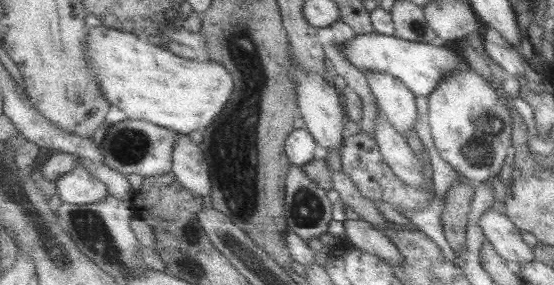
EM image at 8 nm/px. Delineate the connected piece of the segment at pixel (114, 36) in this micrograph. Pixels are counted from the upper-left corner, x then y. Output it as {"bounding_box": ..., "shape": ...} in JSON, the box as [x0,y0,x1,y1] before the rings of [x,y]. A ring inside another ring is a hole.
{"bounding_box":[88,23,234,134],"shape":[[[104,23],[90,27],[88,62],[105,97],[132,120],[147,120],[179,134],[203,131],[224,112],[234,90],[233,74],[221,62],[179,57],[168,47],[153,45],[136,33]]]}

